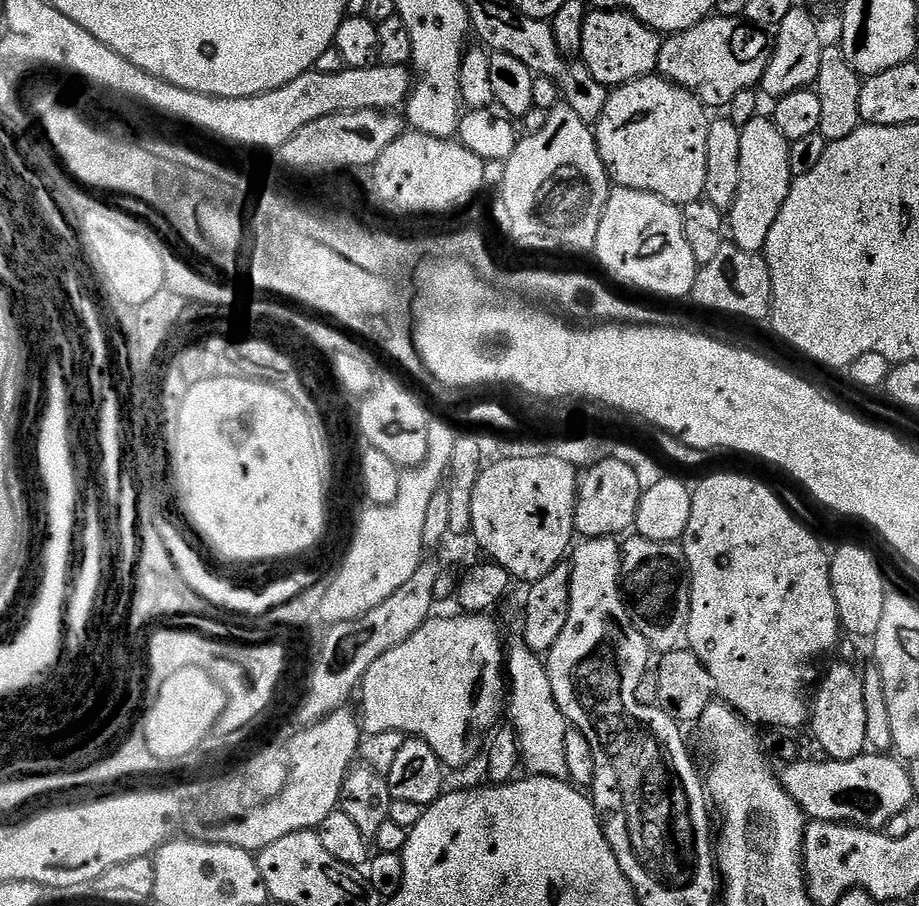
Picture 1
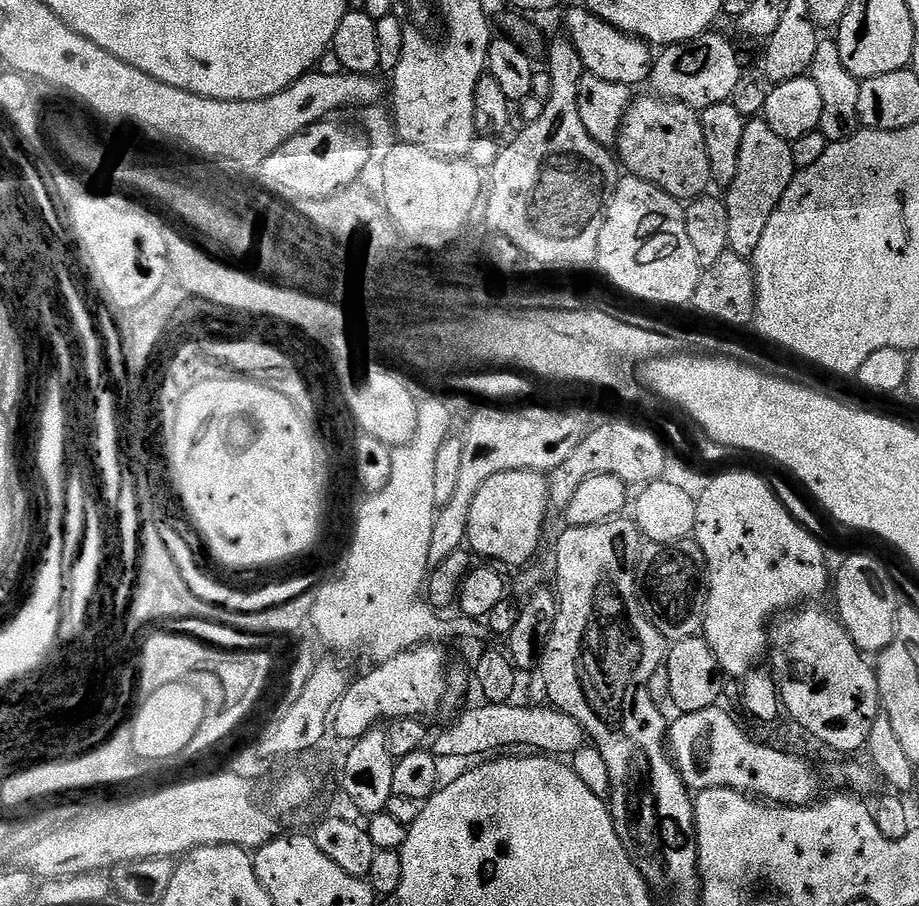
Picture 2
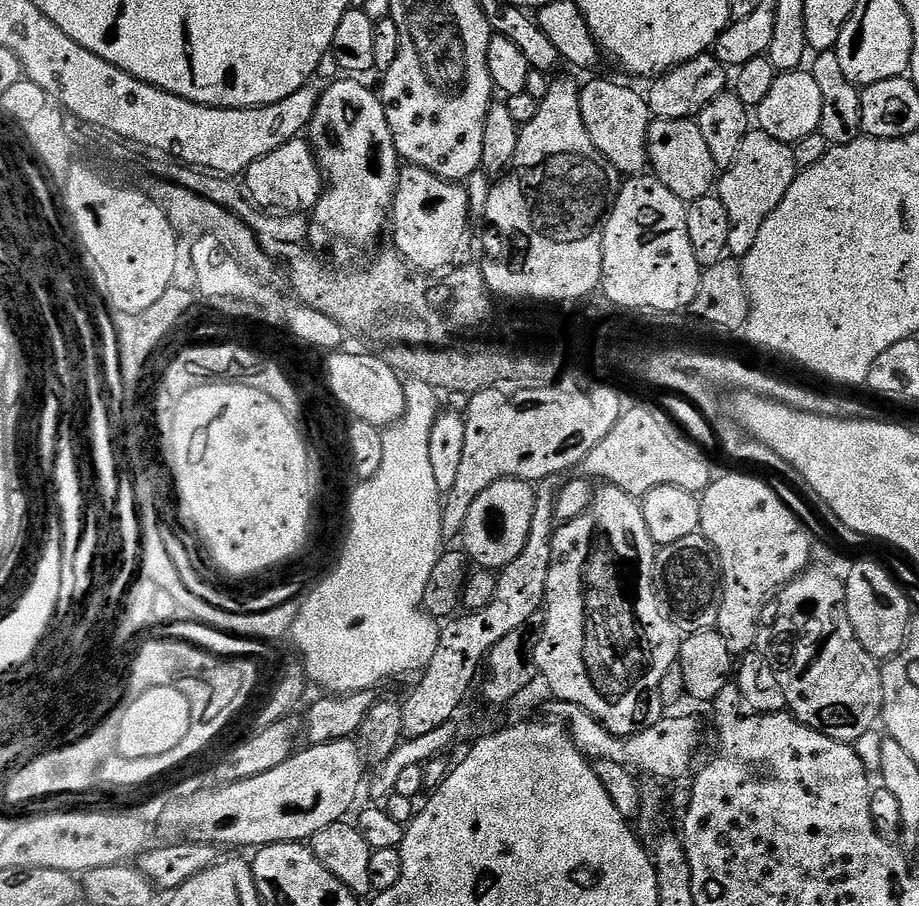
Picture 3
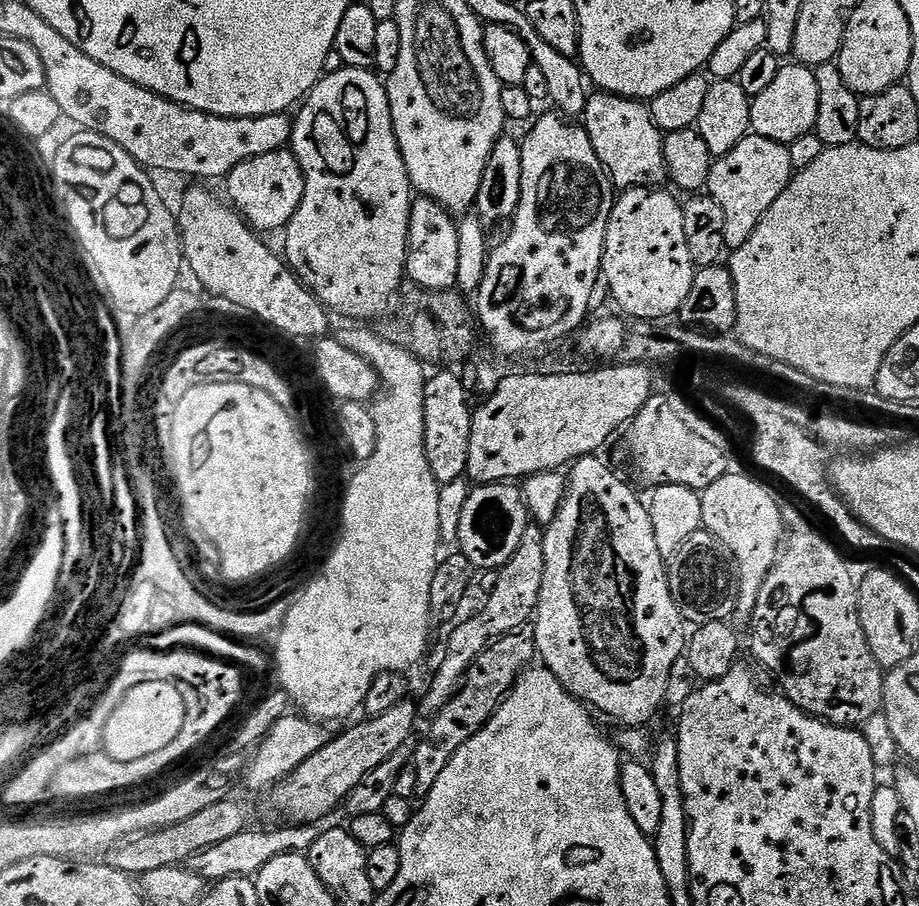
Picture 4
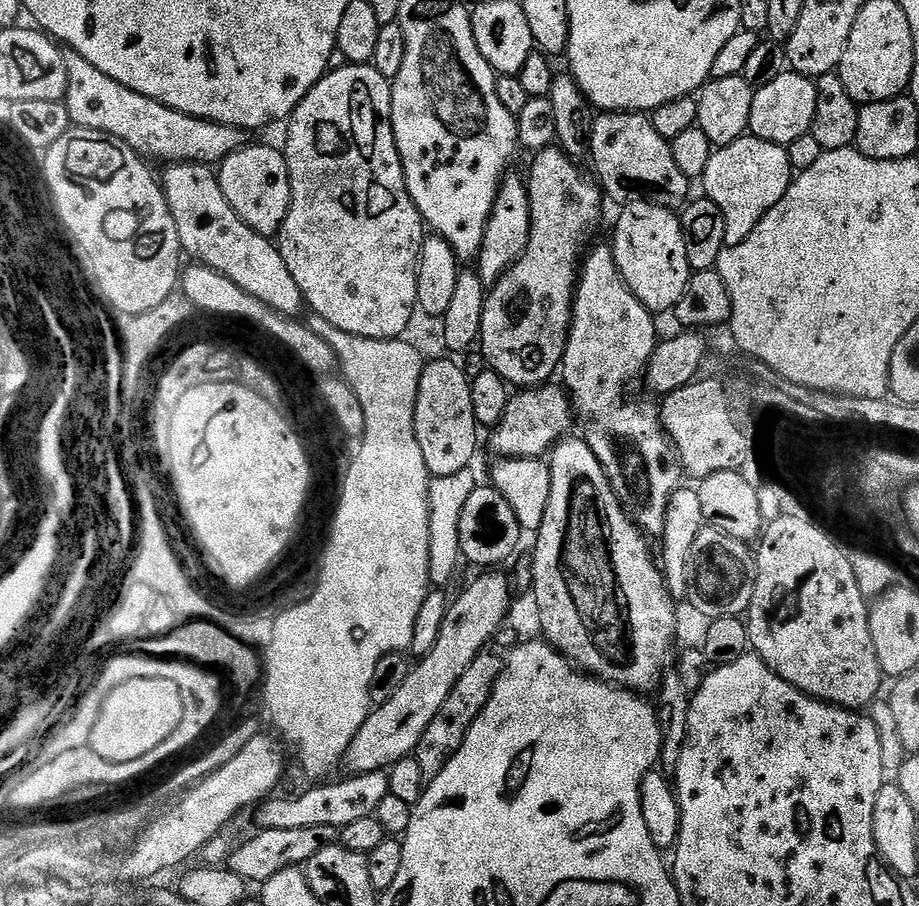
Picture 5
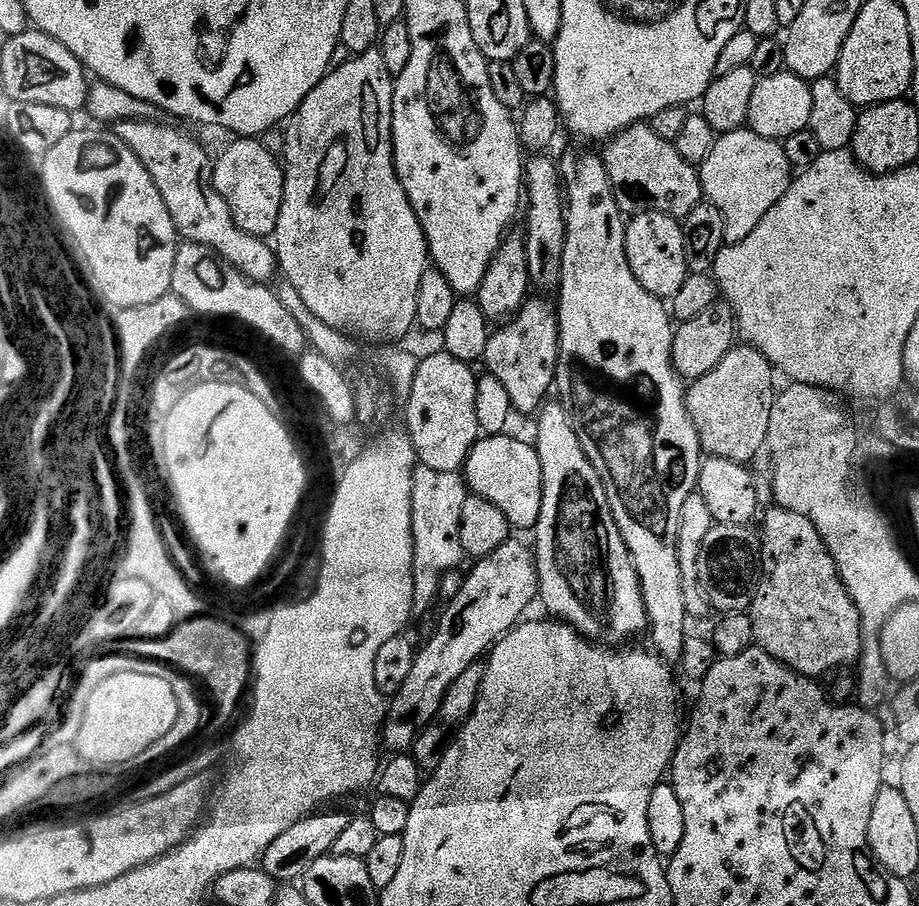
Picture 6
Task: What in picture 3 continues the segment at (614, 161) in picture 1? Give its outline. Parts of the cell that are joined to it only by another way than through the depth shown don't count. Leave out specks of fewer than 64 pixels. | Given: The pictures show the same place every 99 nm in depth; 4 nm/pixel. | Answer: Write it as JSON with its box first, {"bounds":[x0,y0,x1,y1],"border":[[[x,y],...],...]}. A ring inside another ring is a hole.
{"bounds":[648,119,718,202],"border":[[[653,119],[648,131],[648,162],[656,179],[685,202],[707,196],[717,187],[718,169],[714,158],[710,158],[710,150],[695,119]]]}

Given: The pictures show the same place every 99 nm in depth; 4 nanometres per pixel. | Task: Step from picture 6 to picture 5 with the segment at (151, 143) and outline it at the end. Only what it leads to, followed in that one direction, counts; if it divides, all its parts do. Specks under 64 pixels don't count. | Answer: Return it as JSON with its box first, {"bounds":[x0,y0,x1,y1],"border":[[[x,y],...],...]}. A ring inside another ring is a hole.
{"bounds":[162,164,305,318],"border":[[[173,164],[165,169],[162,187],[174,226],[178,226],[181,249],[187,255],[189,252],[197,265],[213,268],[230,278],[234,286],[246,290],[246,294],[260,300],[273,312],[285,318],[295,317],[295,312],[303,309],[305,303],[298,282],[294,282],[294,274],[286,267],[279,247],[234,214],[234,206],[230,206],[226,194],[222,194],[219,175],[206,164]]]}

